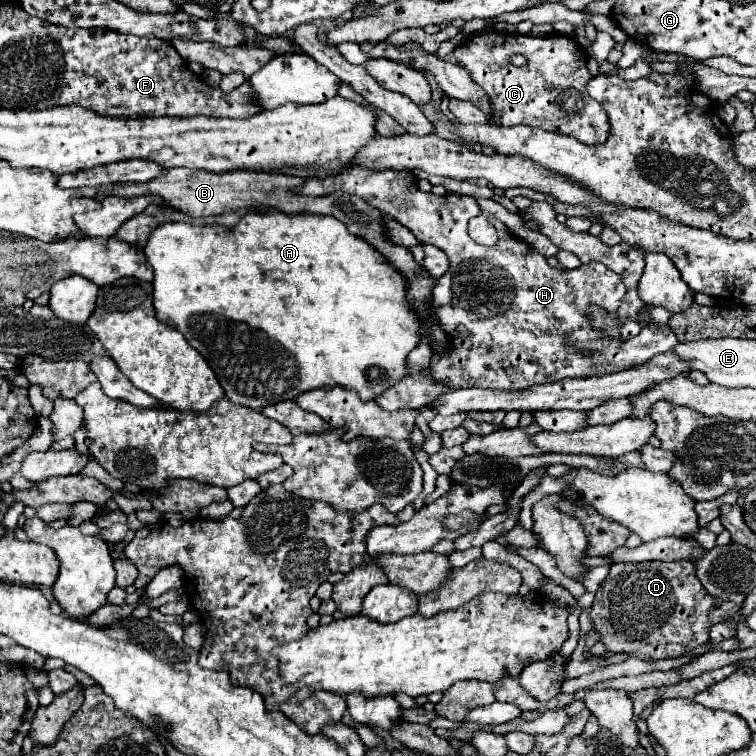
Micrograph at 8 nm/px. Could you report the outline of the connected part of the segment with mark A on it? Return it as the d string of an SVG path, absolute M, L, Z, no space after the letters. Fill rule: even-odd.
M255 208L253 212L245 214L233 228L225 228L219 224L185 224L185 222L163 222L157 228L151 230L149 240L143 248L147 256L147 264L153 268L153 306L157 312L157 318L179 330L187 342L203 354L211 370L215 372L219 384L225 390L225 396L241 406L261 410L269 404L277 404L283 400L293 400L297 394L317 388L333 388L335 384L341 384L345 388L355 388L363 400L375 398L379 392L385 392L395 382L399 382L405 374L405 360L407 354L419 344L419 324L407 312L407 300L405 300L405 284L399 272L379 256L365 240L359 240L357 236L351 236L343 222L335 220L333 216L317 216L317 214L285 214L281 210L269 210L269 208Z

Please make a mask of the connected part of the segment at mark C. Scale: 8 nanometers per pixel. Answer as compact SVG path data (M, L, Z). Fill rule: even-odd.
M497 30L477 32L457 46L453 54L471 74L471 80L485 90L493 108L493 118L501 126L539 126L549 132L579 138L583 144L603 144L607 140L607 114L585 90L591 80L587 70L589 56L571 36L525 36ZM513 54L523 54L527 64L513 66Z

